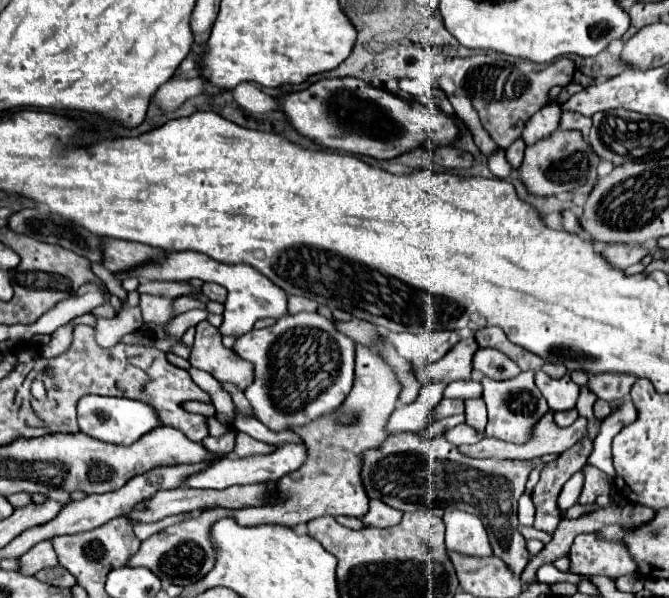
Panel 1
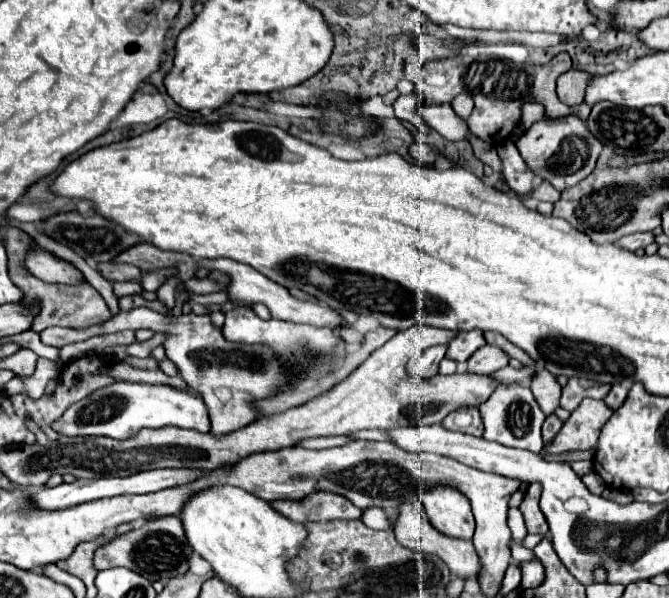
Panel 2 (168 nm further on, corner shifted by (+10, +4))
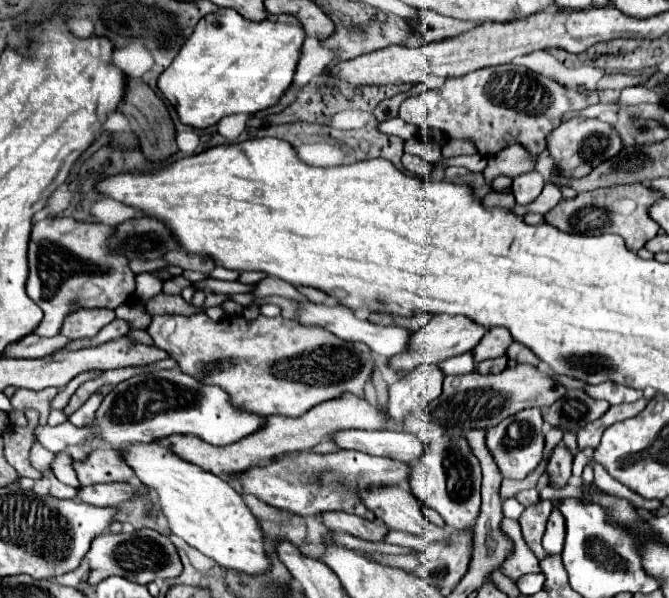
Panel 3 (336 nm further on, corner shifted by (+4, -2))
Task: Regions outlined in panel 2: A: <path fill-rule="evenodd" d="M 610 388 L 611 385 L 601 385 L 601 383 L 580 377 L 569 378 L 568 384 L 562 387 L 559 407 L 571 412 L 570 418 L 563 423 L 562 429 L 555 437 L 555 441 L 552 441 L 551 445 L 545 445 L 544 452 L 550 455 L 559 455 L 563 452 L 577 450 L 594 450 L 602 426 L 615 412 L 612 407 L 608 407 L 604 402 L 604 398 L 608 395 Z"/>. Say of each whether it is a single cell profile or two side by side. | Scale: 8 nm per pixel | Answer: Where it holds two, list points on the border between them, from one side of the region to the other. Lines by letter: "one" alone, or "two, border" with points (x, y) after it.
A: two, border (603, 399), (586, 398), (571, 412)

